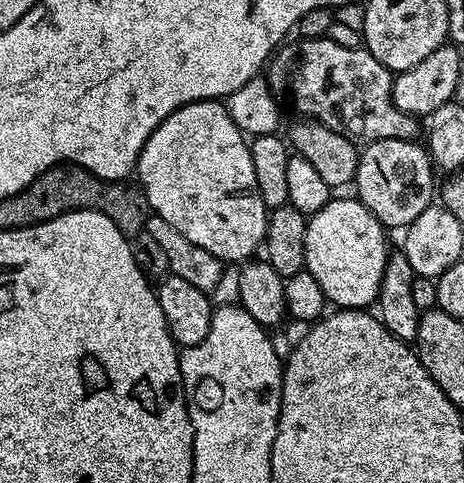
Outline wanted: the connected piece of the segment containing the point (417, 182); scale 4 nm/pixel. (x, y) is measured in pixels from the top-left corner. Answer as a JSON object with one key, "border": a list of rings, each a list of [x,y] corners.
{"border":[[[379,139],[367,144],[360,151],[354,180],[355,198],[359,199],[385,228],[407,229],[422,213],[422,209],[433,206],[434,183],[432,187],[434,164],[427,146],[411,139]]]}

